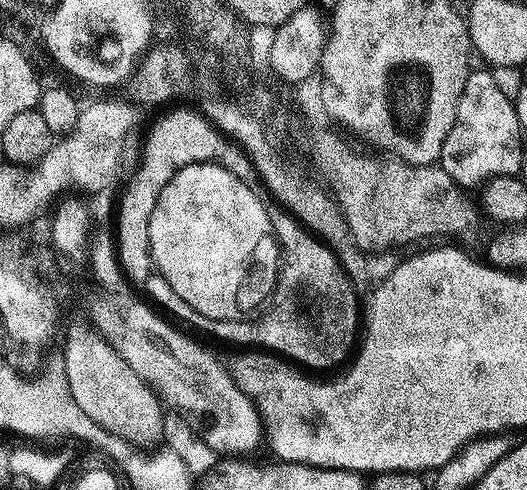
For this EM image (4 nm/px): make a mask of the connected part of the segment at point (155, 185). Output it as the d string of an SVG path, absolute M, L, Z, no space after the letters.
M193 107L186 108L173 109L170 113L163 114L150 127L149 134L145 137L145 146L141 149L141 162L138 163L137 170L133 173L133 178L126 183L125 190L121 193L121 202L117 205L117 231L115 230L116 263L120 272L124 275L126 273L137 284L137 287L143 287L151 273L151 258L149 256L149 220L151 219L151 211L155 207L159 191L180 169L187 167L191 163L211 163L231 171L243 184L250 187L256 186L259 181L258 173L244 149L220 131L204 112L198 111Z

